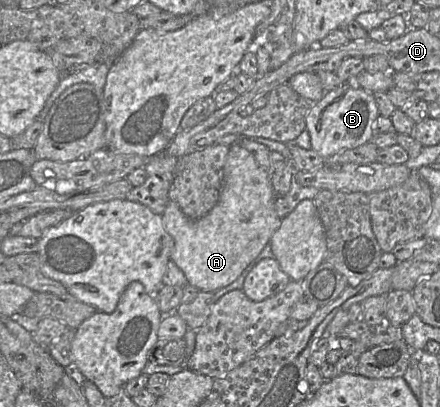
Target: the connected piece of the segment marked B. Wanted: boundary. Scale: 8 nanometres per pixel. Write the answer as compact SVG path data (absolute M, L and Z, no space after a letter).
M345 84L336 90L325 92L323 98L311 104L306 117L306 130L310 134L312 149L325 159L344 150L353 149L374 138L373 124L379 111L373 97L374 92L353 88Z

